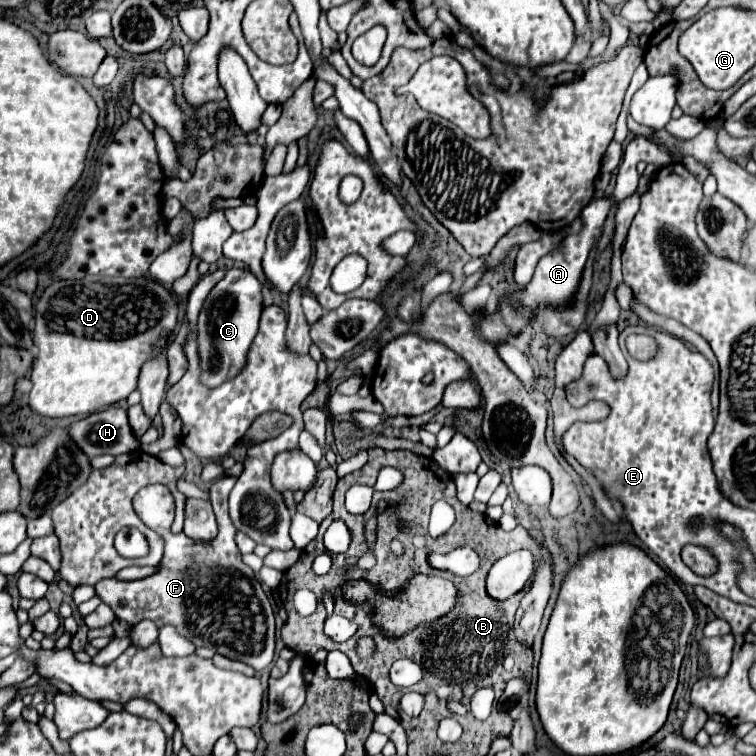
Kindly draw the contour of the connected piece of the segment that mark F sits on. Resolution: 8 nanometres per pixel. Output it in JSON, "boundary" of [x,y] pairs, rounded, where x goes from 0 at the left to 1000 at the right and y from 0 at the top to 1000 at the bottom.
{"boundary":[[[290,632],[279,640],[276,656],[287,683],[290,706],[279,717],[258,717],[239,706],[218,706],[218,735],[213,757],[187,767],[134,767],[126,786],[142,799],[155,817],[179,828],[197,817],[210,831],[229,825],[261,854],[279,854],[287,865],[324,876],[337,886],[358,878],[364,865],[364,815],[335,754],[321,746],[311,720],[311,696],[300,677],[300,656],[311,632]]]}

